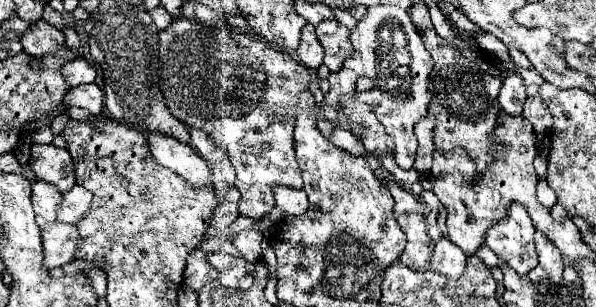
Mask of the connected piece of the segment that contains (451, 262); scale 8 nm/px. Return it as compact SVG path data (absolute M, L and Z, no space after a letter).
M442 237L434 245L434 255L430 259L430 269L432 271L442 273L442 275L452 277L452 279L458 279L464 273L464 265L466 265L466 255L452 241Z

